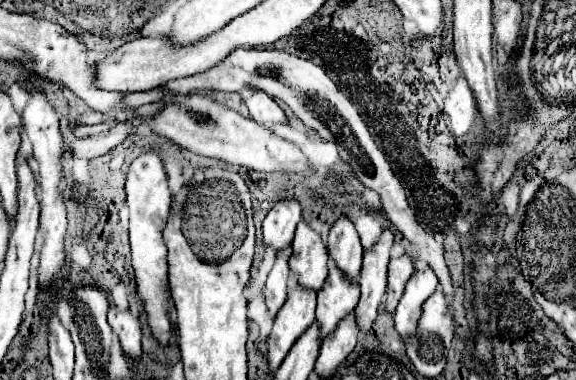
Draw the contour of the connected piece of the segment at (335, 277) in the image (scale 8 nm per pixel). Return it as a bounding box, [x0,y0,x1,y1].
[317,259,359,337]

